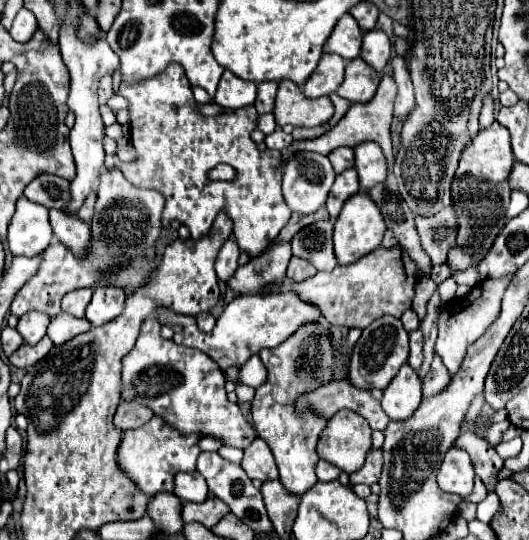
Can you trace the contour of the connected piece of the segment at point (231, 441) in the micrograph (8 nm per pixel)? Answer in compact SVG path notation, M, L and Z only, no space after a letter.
M158 319L144 321L136 345L122 361L124 401L138 401L150 407L182 433L200 431L204 435L220 437L224 445L246 449L256 439L256 431L244 419L238 403L228 401L224 381L224 373L212 363L212 359L208 359L208 355L160 337Z

